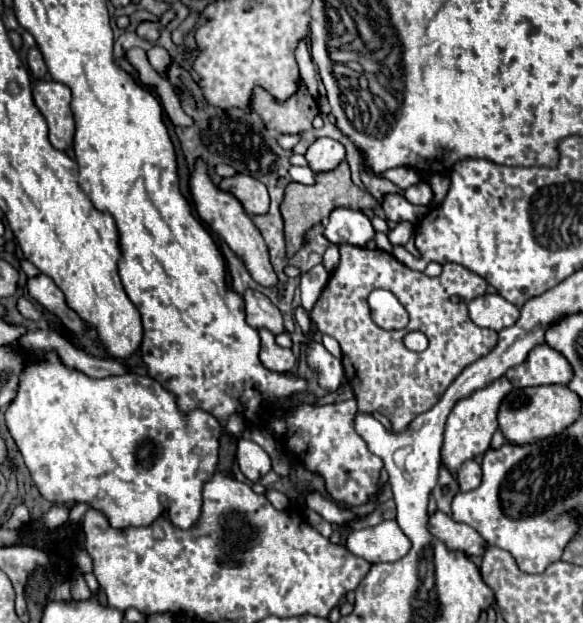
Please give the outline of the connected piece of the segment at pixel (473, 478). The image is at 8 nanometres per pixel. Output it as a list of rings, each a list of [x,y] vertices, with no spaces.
[[[467,460],[461,464],[457,472],[457,484],[461,492],[469,492],[481,484],[481,466],[475,460]]]

